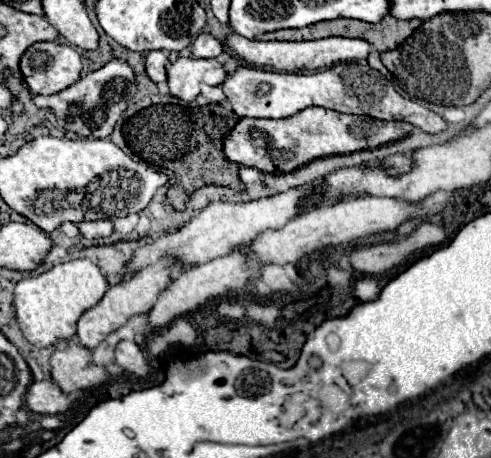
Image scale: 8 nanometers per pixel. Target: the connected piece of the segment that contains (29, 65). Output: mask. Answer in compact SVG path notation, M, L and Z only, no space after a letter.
M36 42L24 52L20 72L32 92L48 96L62 92L80 78L82 58L68 44Z

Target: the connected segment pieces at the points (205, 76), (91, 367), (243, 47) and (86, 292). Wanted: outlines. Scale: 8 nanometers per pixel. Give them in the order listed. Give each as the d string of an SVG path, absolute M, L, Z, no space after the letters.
M178 58L174 64L166 66L170 94L192 102L200 94L200 86L218 86L224 82L226 72L222 64L214 58Z
M72 344L66 350L52 354L52 378L66 392L84 390L102 384L108 378L106 366L92 362L92 350L82 344Z
M228 34L222 40L222 46L232 58L240 58L258 68L272 68L280 72L324 70L324 68L332 68L338 62L364 60L372 50L372 46L366 40L340 38L340 36L320 38L320 40L310 40L310 42L258 42L258 40L246 40L240 34Z
M86 258L70 260L54 266L44 274L20 280L14 288L14 308L24 338L38 348L48 348L60 340L72 338L76 334L78 318L88 308L94 308L106 290L106 276Z

